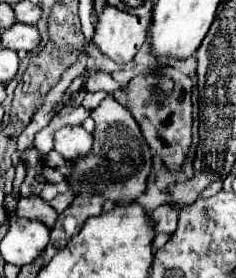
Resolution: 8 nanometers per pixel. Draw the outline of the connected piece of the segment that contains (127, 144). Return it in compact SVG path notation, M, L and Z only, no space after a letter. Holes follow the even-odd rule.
M106 96L100 102L100 106L90 112L90 116L96 122L96 128L92 132L92 136L94 136L92 152L88 152L88 156L80 156L80 160L68 162L70 174L66 176L66 184L74 192L74 200L70 204L68 216L78 220L76 232L82 228L86 218L98 216L102 212L102 204L106 200L136 202L142 196L142 192L146 190L146 182L148 182L148 176L152 170L152 152L150 152L148 144L144 144L144 136L136 124L134 116L122 104L118 104L114 98ZM104 194L106 194L106 200L104 200ZM92 200L98 200L98 202L90 204ZM72 208L76 208L78 214Z

